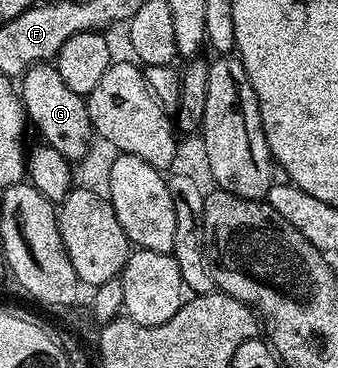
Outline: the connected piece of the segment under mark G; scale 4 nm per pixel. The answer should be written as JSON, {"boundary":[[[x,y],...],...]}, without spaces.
{"boundary":[[[40,62],[24,73],[18,85],[27,120],[38,129],[41,140],[68,161],[77,163],[84,158],[94,139],[87,100],[74,92],[62,80],[55,64]]]}

